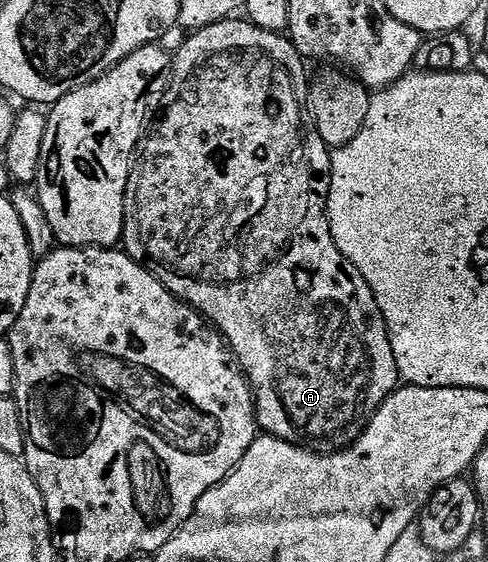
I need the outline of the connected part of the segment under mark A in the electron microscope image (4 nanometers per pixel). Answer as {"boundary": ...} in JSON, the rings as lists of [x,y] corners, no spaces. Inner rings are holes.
{"boundary":[[[246,19],[219,21],[216,25],[194,30],[188,37],[191,38],[178,46],[173,57],[169,90],[171,106],[160,119],[159,126],[144,136],[131,163],[123,204],[122,248],[135,262],[146,267],[173,296],[202,313],[222,333],[247,376],[255,398],[255,420],[266,436],[315,451],[348,448],[365,432],[372,415],[395,392],[401,378],[397,359],[393,359],[387,324],[369,283],[365,283],[365,275],[361,275],[361,271],[337,251],[337,243],[333,243],[327,218],[332,150],[319,137],[305,112],[309,101],[309,76],[303,66],[306,65],[305,59],[283,33],[270,33]]]}

